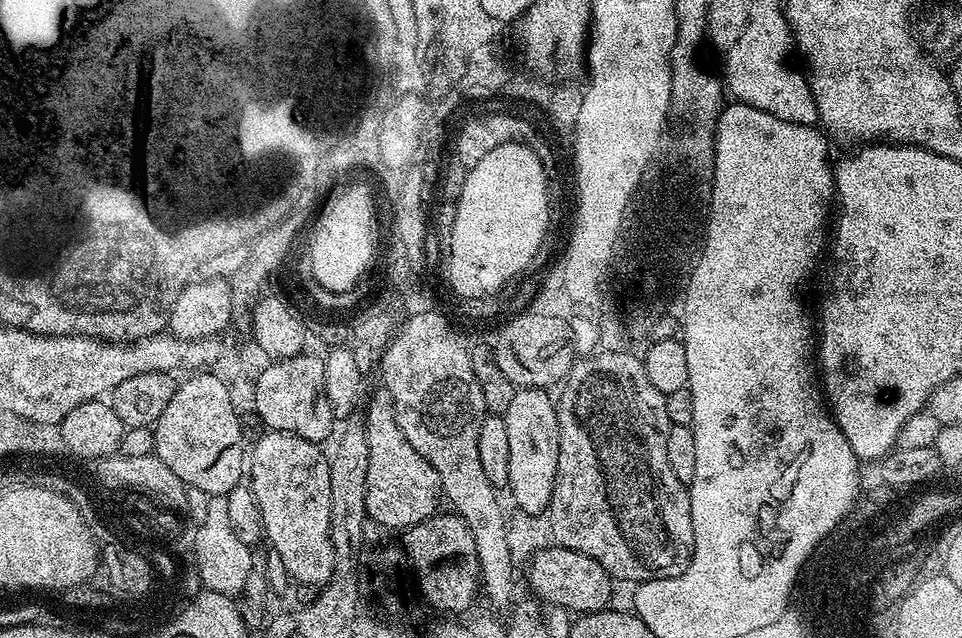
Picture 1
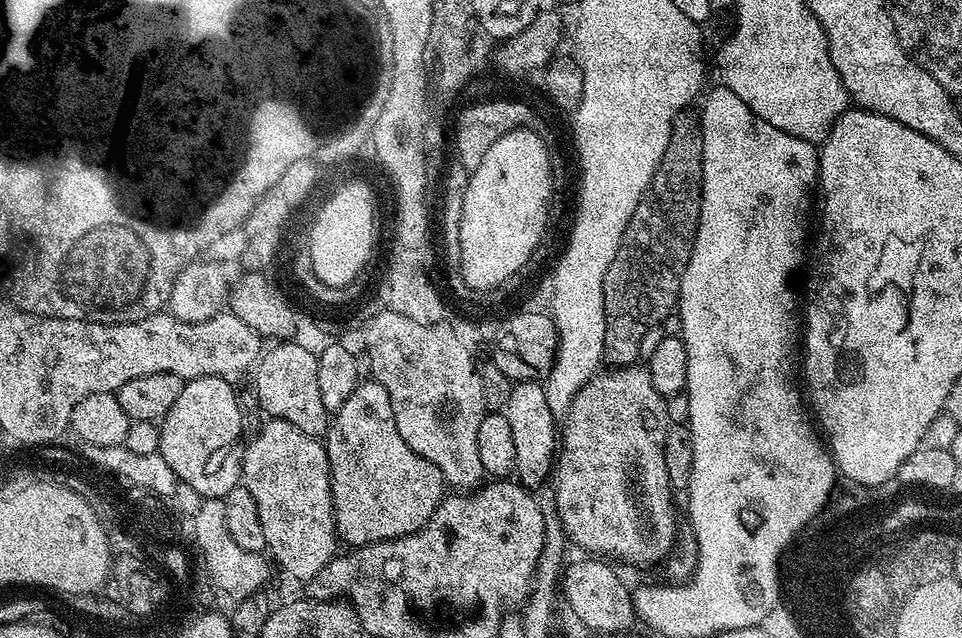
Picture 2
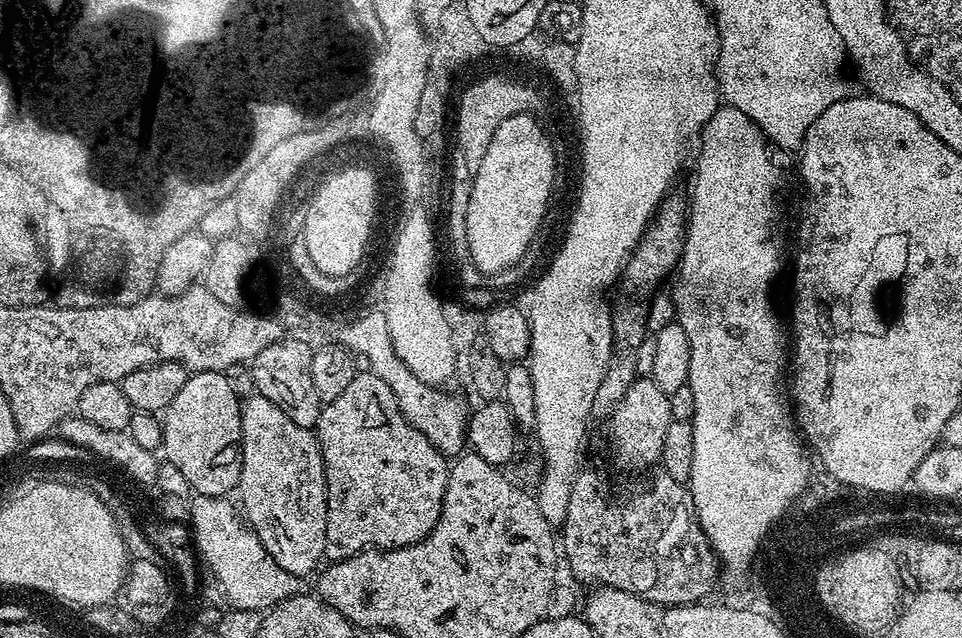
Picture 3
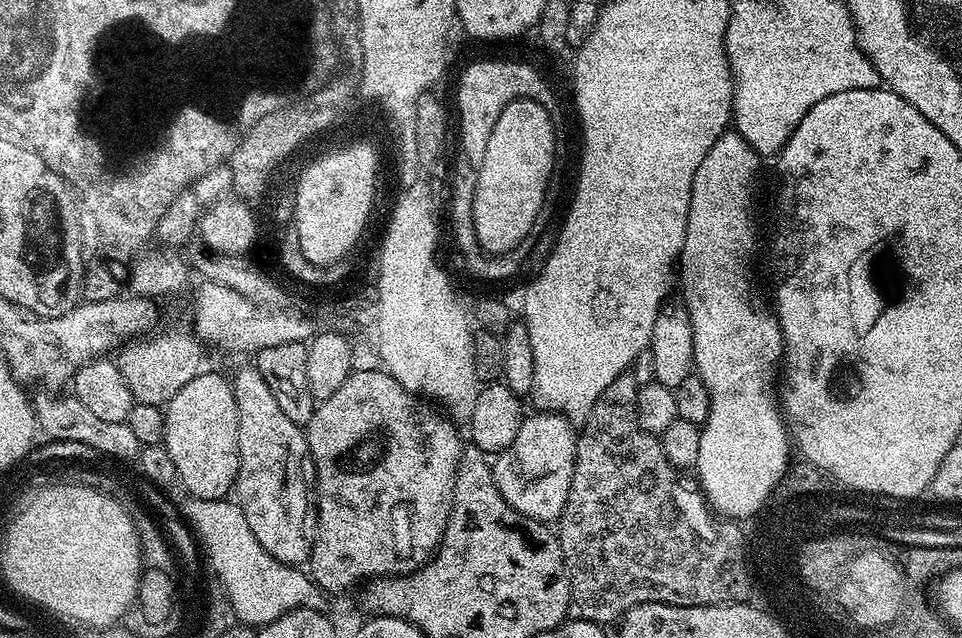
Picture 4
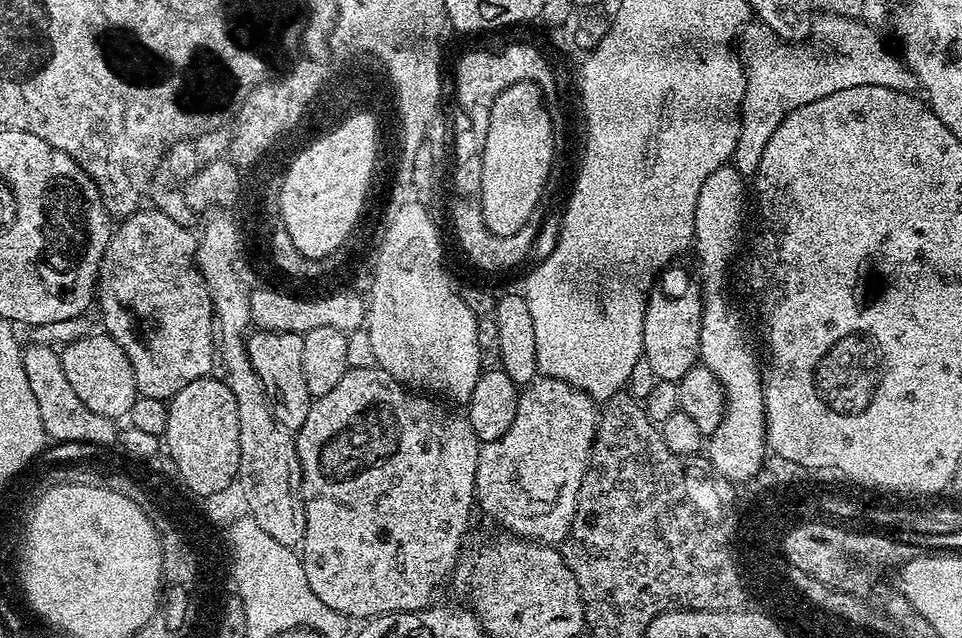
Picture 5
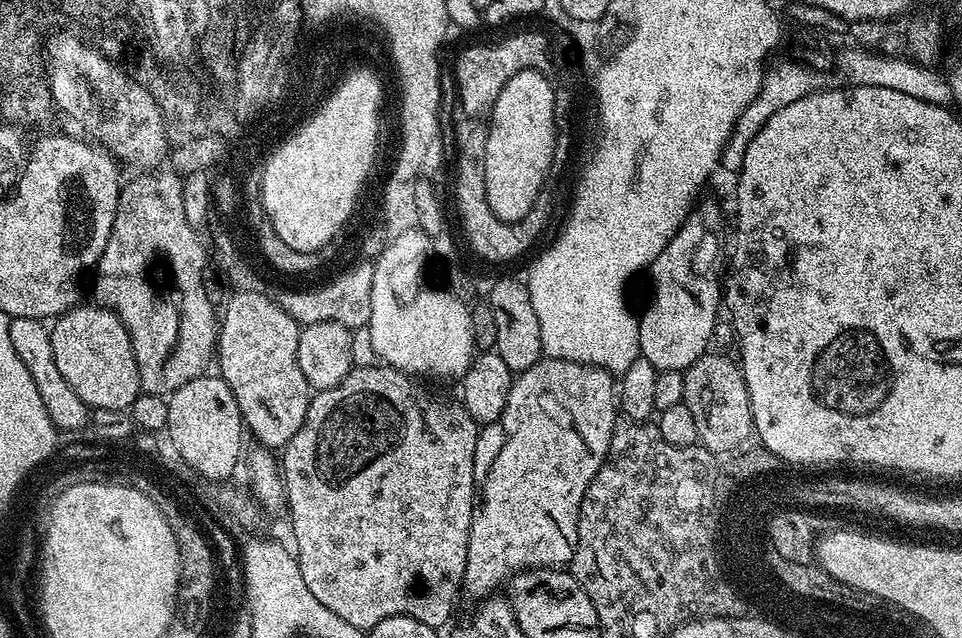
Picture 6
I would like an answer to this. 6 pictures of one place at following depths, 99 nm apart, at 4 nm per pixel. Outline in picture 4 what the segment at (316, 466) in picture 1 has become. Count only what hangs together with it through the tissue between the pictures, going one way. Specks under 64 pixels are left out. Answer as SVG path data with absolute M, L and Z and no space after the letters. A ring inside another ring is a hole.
M248 362L242 365L233 376L230 376L230 383L238 406L240 465L236 475L235 499L246 522L250 522L254 538L262 542L262 546L270 555L281 560L283 564L307 565L316 537L316 467L312 461L305 429L290 418L286 418L286 410L278 406L274 390L266 386L266 378L262 378L255 363Z

